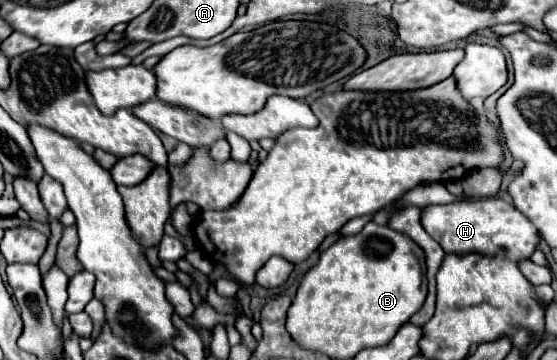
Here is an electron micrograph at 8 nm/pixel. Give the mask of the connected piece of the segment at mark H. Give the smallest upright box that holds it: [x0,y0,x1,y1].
[423,197,541,263]

